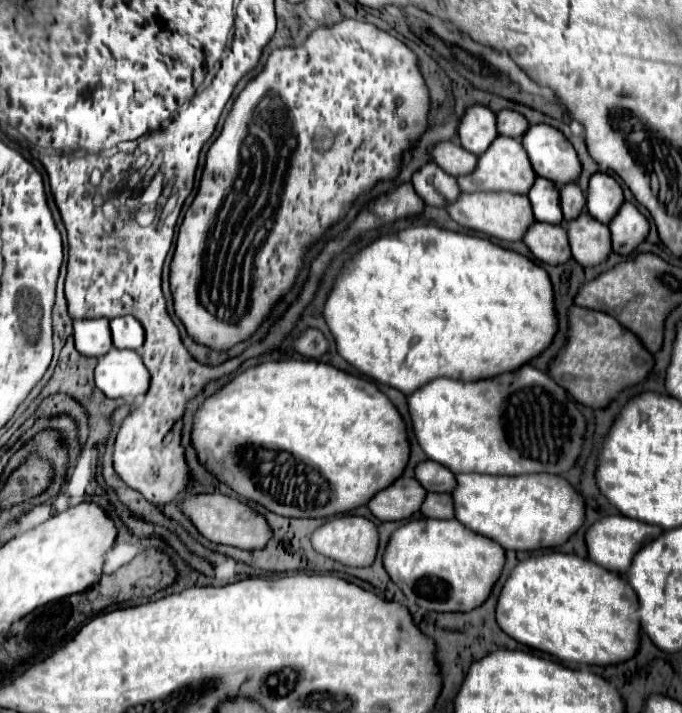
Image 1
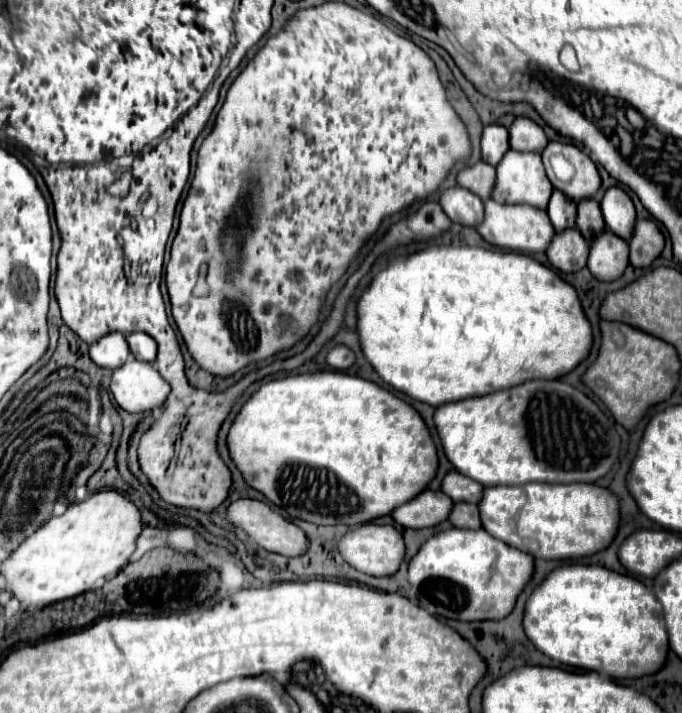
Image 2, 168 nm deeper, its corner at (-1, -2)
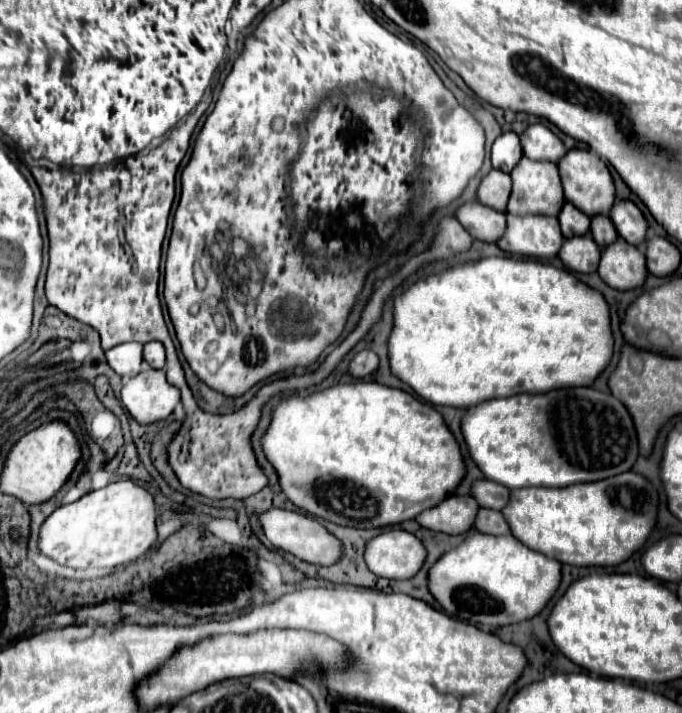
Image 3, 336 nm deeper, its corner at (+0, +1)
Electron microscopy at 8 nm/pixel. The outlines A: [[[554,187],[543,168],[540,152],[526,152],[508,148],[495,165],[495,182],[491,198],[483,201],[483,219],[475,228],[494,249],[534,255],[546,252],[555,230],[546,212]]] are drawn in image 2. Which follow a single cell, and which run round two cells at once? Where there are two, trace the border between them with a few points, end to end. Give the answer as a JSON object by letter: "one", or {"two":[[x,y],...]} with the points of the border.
{"A":{"two":[[490,198],[503,203],[521,202],[532,204],[545,210]]}}

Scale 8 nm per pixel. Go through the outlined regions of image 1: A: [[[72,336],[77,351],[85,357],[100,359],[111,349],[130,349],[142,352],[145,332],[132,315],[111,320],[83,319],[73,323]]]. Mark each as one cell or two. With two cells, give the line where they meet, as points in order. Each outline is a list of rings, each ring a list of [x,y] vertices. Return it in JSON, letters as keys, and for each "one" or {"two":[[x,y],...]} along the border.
{"A":{"two":[[110,320],[109,329],[114,347]]}}

